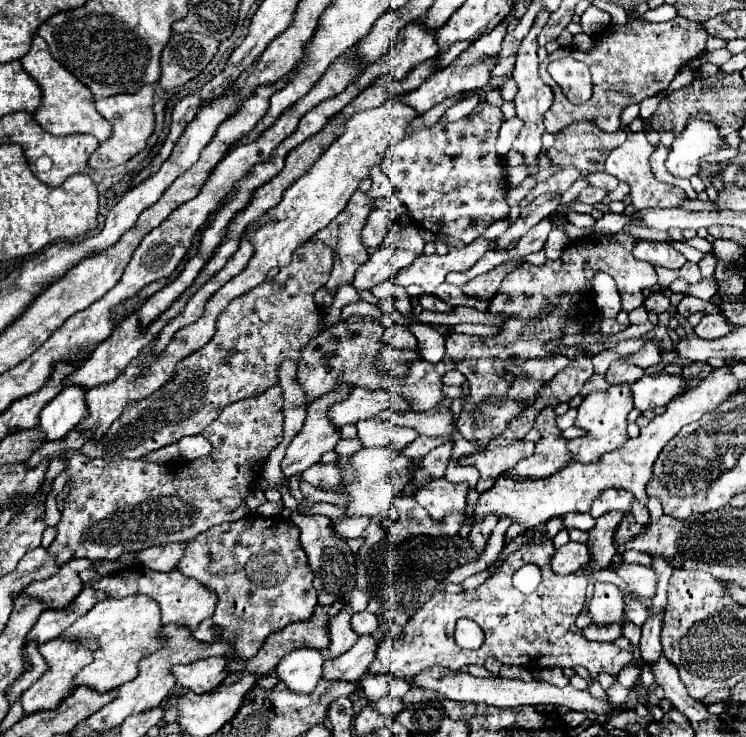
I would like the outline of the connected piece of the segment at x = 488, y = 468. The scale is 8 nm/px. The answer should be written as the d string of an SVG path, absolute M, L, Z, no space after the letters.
M514 441L512 445L506 447L496 447L496 449L486 449L480 457L480 481L478 481L478 493L484 493L490 489L504 471L510 471L520 459L526 459L534 453L534 443L532 441Z

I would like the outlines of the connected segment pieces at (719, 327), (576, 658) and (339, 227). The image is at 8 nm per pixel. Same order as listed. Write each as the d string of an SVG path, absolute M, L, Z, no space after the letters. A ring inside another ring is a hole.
M704 315L704 319L694 327L694 333L700 339L720 339L730 333L730 327L724 323L722 315Z
M544 525L536 527L530 535L536 537L536 543L524 545L514 551L508 561L500 567L500 571L484 581L474 591L462 593L434 593L430 601L424 603L422 609L410 619L410 625L404 629L404 635L398 639L380 639L376 657L368 667L370 675L390 673L394 677L406 679L418 675L422 669L440 665L452 671L458 671L462 665L484 665L486 657L494 657L506 665L526 665L528 669L544 669L544 667L560 667L574 669L578 665L586 667L590 679L598 679L602 673L618 677L624 667L634 663L634 655L630 649L620 649L612 643L596 643L586 641L582 631L576 627L576 617L584 607L584 593L588 587L588 577L568 575L558 577L548 567L548 559L552 557L554 545L552 541L542 539ZM526 563L534 563L542 571L542 581L538 589L530 595L520 593L512 587L512 575ZM460 617L468 617L476 621L484 629L484 643L476 651L464 651L454 643L454 625Z
M356 191L350 199L350 203L346 205L346 209L324 229L320 229L312 241L322 241L326 243L328 247L334 247L334 255L336 255L336 261L334 261L334 267L332 267L332 275L326 283L326 291L330 295L336 295L336 291L342 287L342 285L350 285L354 281L354 275L358 271L360 265L364 265L368 261L368 253L366 253L366 247L362 245L362 237L360 237L360 231L368 219L368 215L376 209L376 203L374 199L370 199L364 191Z

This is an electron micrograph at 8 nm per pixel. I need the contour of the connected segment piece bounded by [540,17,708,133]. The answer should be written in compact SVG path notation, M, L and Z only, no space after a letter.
M674 17L672 21L666 21L666 23L648 23L644 19L634 19L630 21L628 25L624 27L618 27L618 25L610 25L604 33L596 35L594 37L594 49L590 53L582 53L578 49L570 49L570 54L566 57L572 57L576 61L584 61L588 65L588 71L590 71L590 81L594 83L594 95L590 99L590 103L586 105L574 105L566 99L566 95L562 93L562 89L550 79L548 71L540 71L540 77L544 83L548 83L554 91L554 103L552 107L548 109L546 117L544 117L544 125L546 125L546 131L548 133L558 133L562 131L564 127L568 127L570 123L576 123L576 121L592 121L596 123L602 131L616 131L620 127L620 115L622 111L630 105L630 103L640 103L644 97L650 97L650 95L656 95L664 89L668 89L670 81L674 79L674 75L678 73L678 69L682 65L686 65L692 57L698 57L704 53L704 45L706 45L706 31L702 27L702 23L694 23L694 21L688 21L688 19L682 19L682 17Z

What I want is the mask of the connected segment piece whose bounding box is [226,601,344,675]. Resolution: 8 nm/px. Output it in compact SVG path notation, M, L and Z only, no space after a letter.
M336 601L332 607L322 607L318 605L314 609L314 615L306 621L300 621L300 623L292 623L288 627L284 627L282 631L270 635L264 645L260 647L260 651L248 659L248 661L242 661L242 659L228 659L228 669L230 673L252 673L252 675L268 675L272 669L276 669L276 663L280 661L282 655L286 655L288 651L296 649L296 647L312 647L312 649L318 649L318 651L324 651L328 645L330 645L330 637L328 637L328 621L340 611L340 607L344 607L342 601Z

